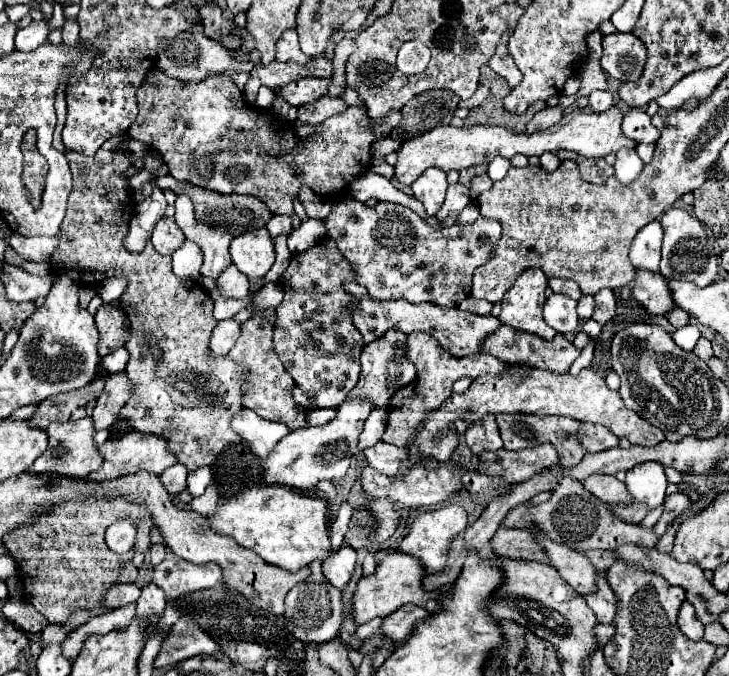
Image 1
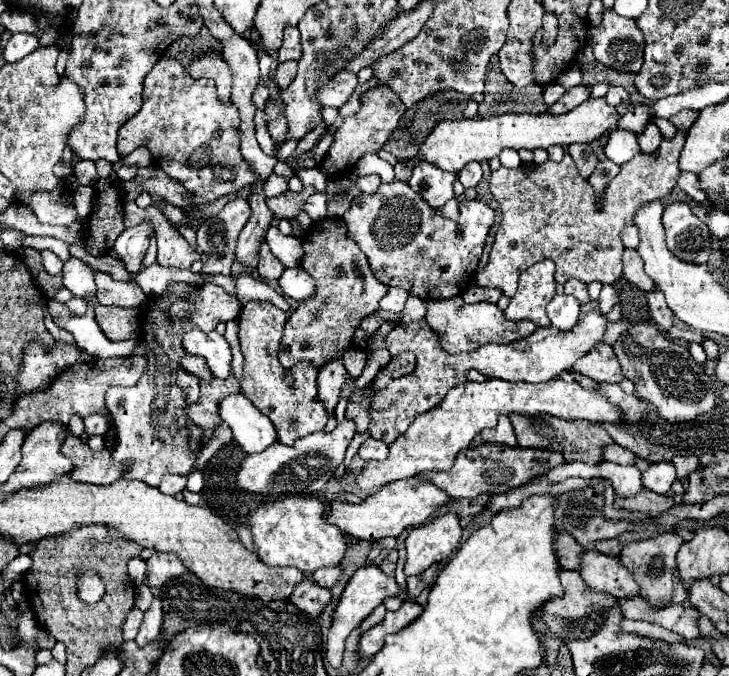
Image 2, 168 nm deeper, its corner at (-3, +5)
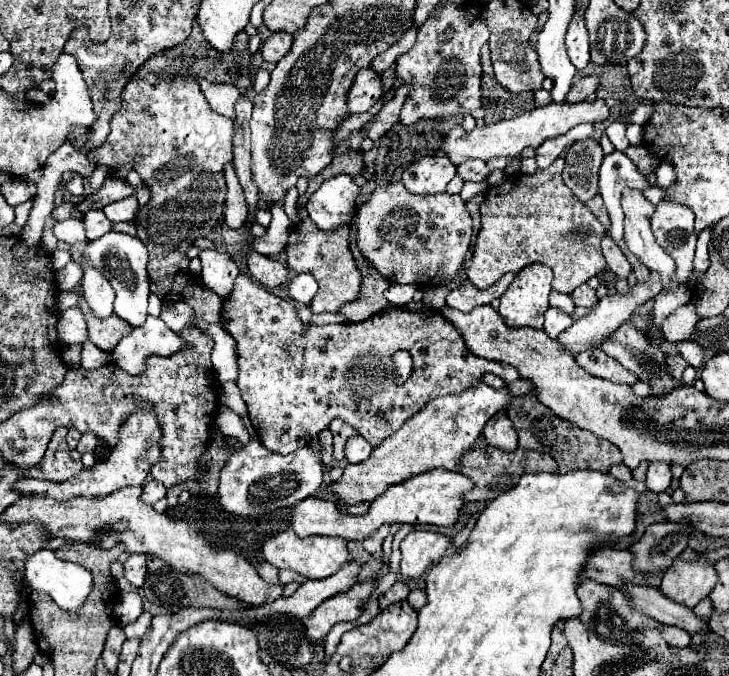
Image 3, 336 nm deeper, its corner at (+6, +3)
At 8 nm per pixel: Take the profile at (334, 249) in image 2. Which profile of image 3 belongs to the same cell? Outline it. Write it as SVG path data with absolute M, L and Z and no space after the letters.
M303 219L291 229L287 247L287 265L295 273L311 273L317 283L319 291L309 303L315 315L319 313L337 313L345 303L351 303L361 293L361 271L353 259L349 247L349 227L343 225L335 231L321 231L311 219Z

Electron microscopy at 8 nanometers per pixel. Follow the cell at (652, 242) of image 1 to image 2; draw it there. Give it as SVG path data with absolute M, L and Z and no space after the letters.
M626 225L624 227L624 233L622 233L622 243L626 245L626 247L632 247L632 249L636 249L638 247L638 229L634 227L634 225Z

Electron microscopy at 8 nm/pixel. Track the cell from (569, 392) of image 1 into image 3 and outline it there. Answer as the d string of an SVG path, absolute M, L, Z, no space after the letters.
M477 383L463 393L437 397L417 411L395 435L387 437L379 447L373 449L371 457L357 465L347 465L343 477L333 483L331 491L339 497L339 507L347 507L359 501L373 501L389 485L401 483L417 473L425 473L437 467L453 471L459 457L475 443L481 435L483 425L501 409L507 409L517 397L511 395L509 387L493 389L485 383Z

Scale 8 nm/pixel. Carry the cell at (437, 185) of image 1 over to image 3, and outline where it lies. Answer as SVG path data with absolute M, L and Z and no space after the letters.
M423 157L403 171L403 185L415 195L443 193L455 177L455 165L445 157Z

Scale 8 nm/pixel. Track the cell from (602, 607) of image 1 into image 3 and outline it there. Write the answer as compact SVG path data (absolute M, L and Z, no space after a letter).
M661 625L659 631L661 631L661 637L667 641L667 645L671 645L671 647L689 647L689 643L691 643L691 637L687 635L687 631L683 631L679 627Z

